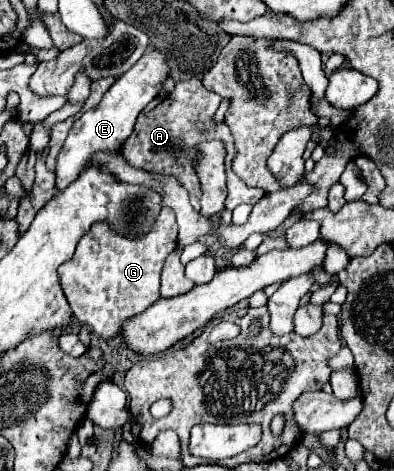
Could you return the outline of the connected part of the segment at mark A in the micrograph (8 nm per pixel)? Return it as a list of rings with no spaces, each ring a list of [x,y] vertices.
[[[213,92],[213,98],[203,100],[203,110],[201,110],[201,104],[197,104],[199,98],[195,100],[187,100],[187,104],[179,110],[173,110],[173,106],[169,108],[169,98],[167,98],[167,104],[165,100],[155,108],[151,110],[149,114],[139,114],[139,120],[135,124],[135,130],[133,134],[127,138],[125,142],[125,150],[123,150],[123,156],[127,158],[127,162],[135,168],[143,168],[143,170],[149,170],[149,172],[159,172],[159,174],[165,174],[165,176],[175,176],[183,188],[189,192],[189,200],[191,200],[191,206],[195,212],[199,212],[199,178],[197,178],[197,170],[195,170],[195,158],[197,158],[197,146],[201,142],[207,142],[207,140],[221,140],[225,142],[225,150],[227,150],[227,156],[225,156],[225,172],[227,172],[227,210],[233,210],[235,206],[247,202],[247,204],[257,204],[265,192],[261,188],[249,188],[245,186],[233,172],[231,172],[231,158],[233,158],[233,146],[229,142],[233,142],[233,136],[229,132],[229,126],[219,126],[215,124],[211,118],[215,116],[217,108],[219,108],[219,102],[221,102],[221,96],[217,96]]]

